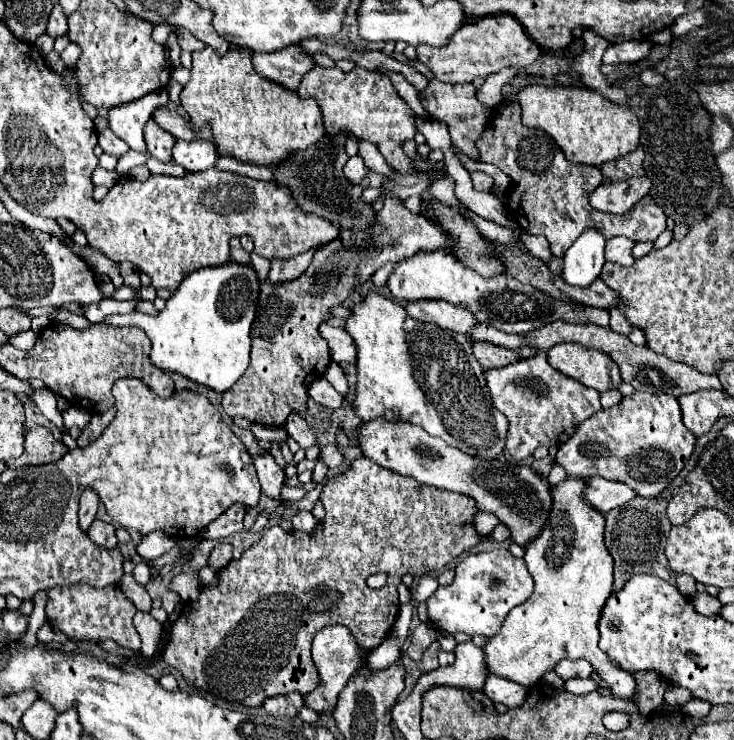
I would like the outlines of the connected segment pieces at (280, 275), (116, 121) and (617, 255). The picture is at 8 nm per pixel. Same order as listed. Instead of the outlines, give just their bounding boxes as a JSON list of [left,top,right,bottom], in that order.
[[268,250,316,284],[108,88,168,156],[606,236,634,266]]

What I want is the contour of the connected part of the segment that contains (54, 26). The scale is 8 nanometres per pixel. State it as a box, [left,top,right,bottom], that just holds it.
[46,4,68,38]

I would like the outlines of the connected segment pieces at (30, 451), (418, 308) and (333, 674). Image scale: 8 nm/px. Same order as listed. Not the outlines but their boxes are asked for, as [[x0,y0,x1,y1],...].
[[8,426,68,468],[404,300,476,334],[304,624,370,714]]

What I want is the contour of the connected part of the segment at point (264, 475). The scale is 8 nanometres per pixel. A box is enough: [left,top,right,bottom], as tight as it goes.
[254,452,286,500]

